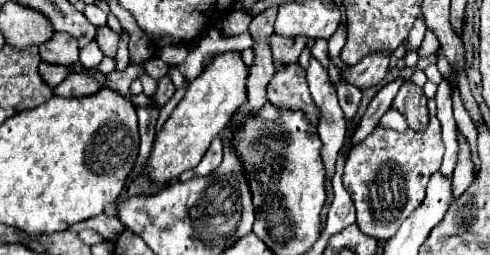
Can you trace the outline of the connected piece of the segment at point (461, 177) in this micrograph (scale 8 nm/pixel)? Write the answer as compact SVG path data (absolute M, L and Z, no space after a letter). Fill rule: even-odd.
M457 129L457 141L459 141L459 155L457 155L457 167L453 171L453 199L457 199L473 181L471 147L459 129Z

